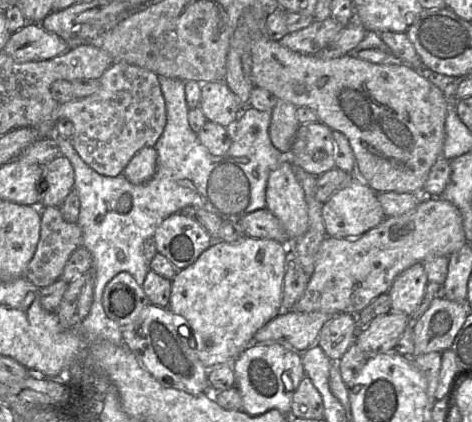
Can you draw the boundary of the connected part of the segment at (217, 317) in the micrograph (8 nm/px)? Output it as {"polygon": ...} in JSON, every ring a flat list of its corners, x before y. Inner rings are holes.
{"polygon":[[245,237,228,243,217,240,198,259,183,270,177,270,171,281,168,309,184,317,188,327,180,327,180,336,187,338,202,364,207,368,232,363,251,344,255,333,282,312,282,284,286,269,287,245,269,239]]}

